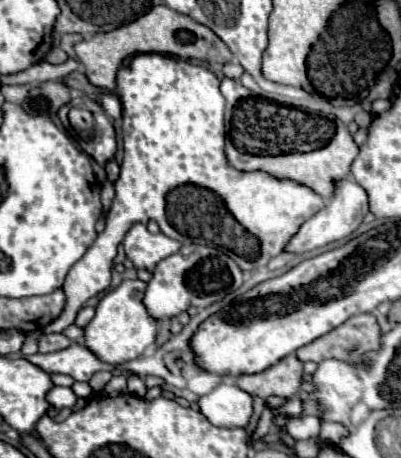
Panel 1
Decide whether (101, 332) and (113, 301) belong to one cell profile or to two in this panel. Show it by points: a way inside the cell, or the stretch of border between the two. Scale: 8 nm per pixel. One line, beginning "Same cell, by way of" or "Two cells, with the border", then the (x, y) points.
Same cell, by way of (96, 328)

